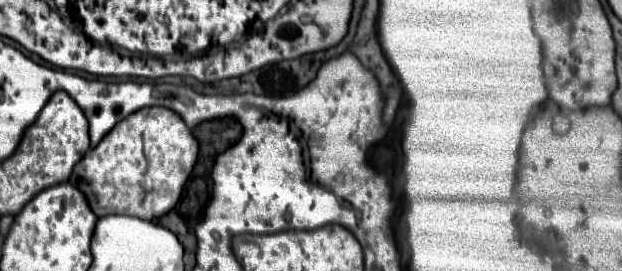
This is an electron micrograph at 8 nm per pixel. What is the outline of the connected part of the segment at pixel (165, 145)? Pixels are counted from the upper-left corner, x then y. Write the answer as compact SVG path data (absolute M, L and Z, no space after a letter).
M144 107L120 121L98 147L88 151L68 181L86 195L98 217L118 213L152 221L178 203L196 159L198 141L180 115L166 107Z

